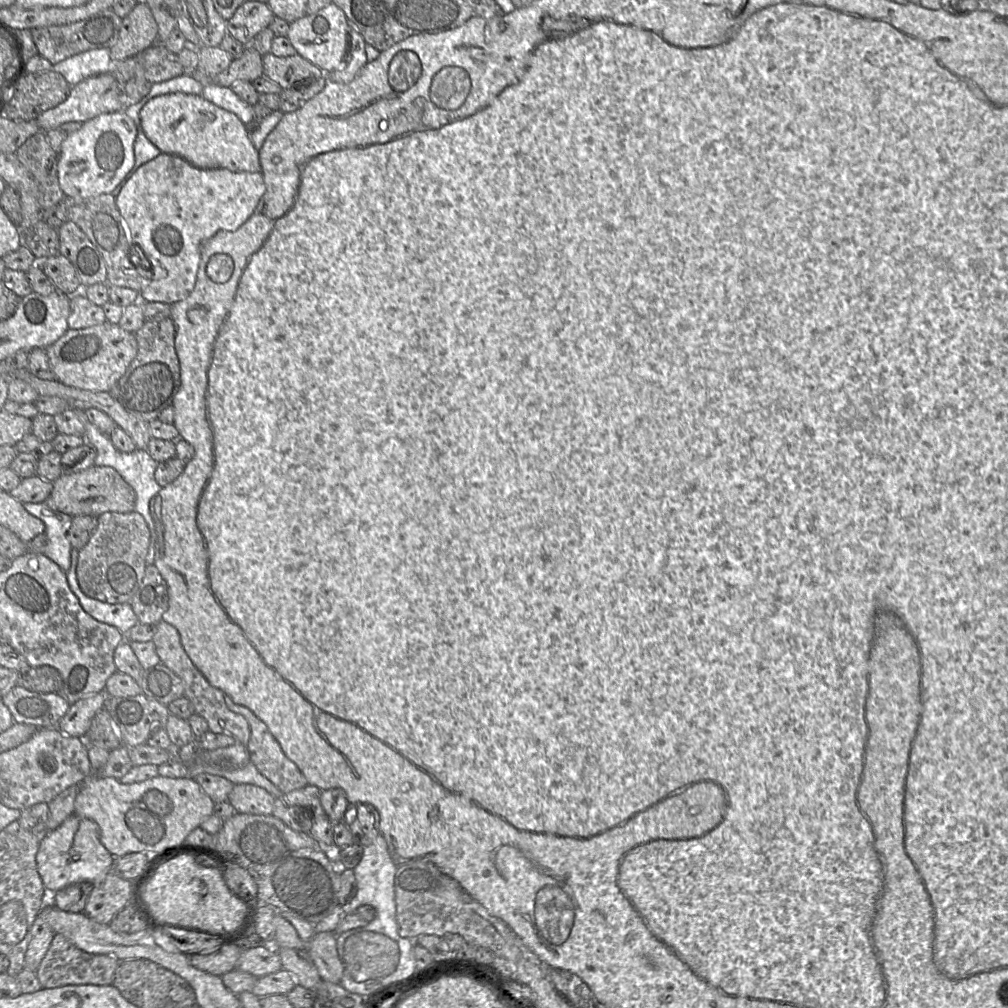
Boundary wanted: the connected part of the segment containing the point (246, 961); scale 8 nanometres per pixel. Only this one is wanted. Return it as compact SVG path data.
M261 945L242 950L236 969L259 978L282 969L278 948L273 945Z

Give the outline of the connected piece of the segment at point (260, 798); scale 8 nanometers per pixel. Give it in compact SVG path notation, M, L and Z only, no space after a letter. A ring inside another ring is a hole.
M235 784L227 801L237 813L271 815L276 798L253 784Z

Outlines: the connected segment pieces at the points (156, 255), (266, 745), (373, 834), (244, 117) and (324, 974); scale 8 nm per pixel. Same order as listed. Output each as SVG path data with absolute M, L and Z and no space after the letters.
M160 153L140 166L115 198L132 241L150 262L152 281L139 293L143 302L169 305L193 291L201 244L218 231L235 231L253 214L266 191L261 172L199 169L182 158Z
M224 696L227 707L242 715L249 724L250 738L246 748L250 762L270 780L282 793L287 793L308 785L308 781L298 766L283 752L279 742L267 725L250 709Z
M368 803L348 805L342 822L354 836L354 842L362 847L369 845L380 834L380 815L376 808Z
M211 83L203 86L201 96L214 105L235 114L245 125L254 119L253 106L241 100L230 87Z
M317 932L305 949L322 980L340 984L343 964L339 958L334 932Z

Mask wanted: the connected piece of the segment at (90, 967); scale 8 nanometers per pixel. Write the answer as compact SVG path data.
M55 934L50 947L36 970L42 988L67 985L112 985L120 961L108 955L90 954L77 948L64 935Z

